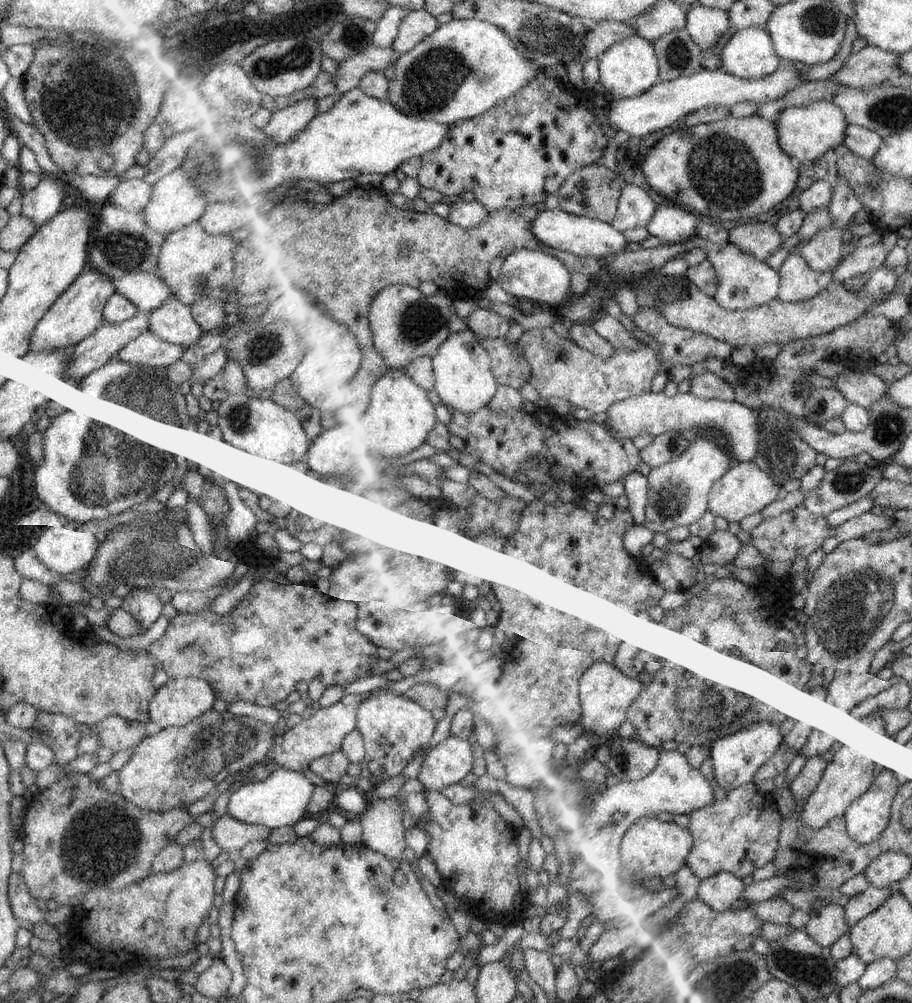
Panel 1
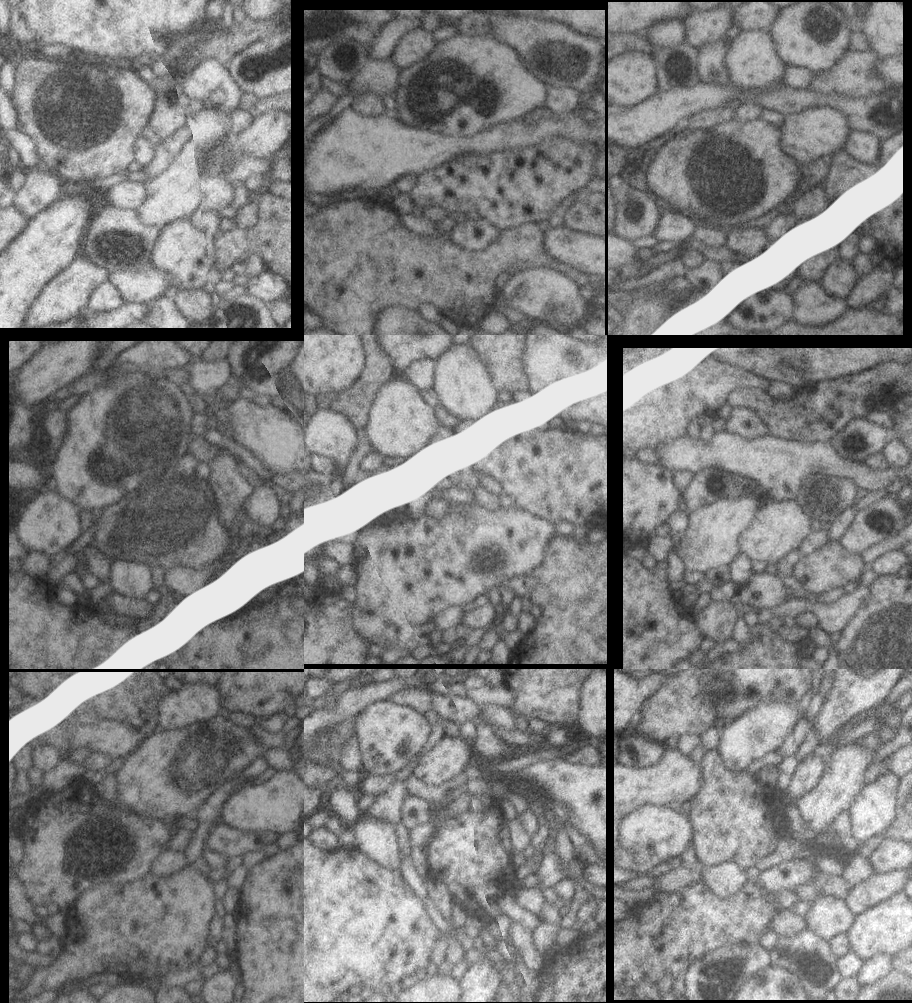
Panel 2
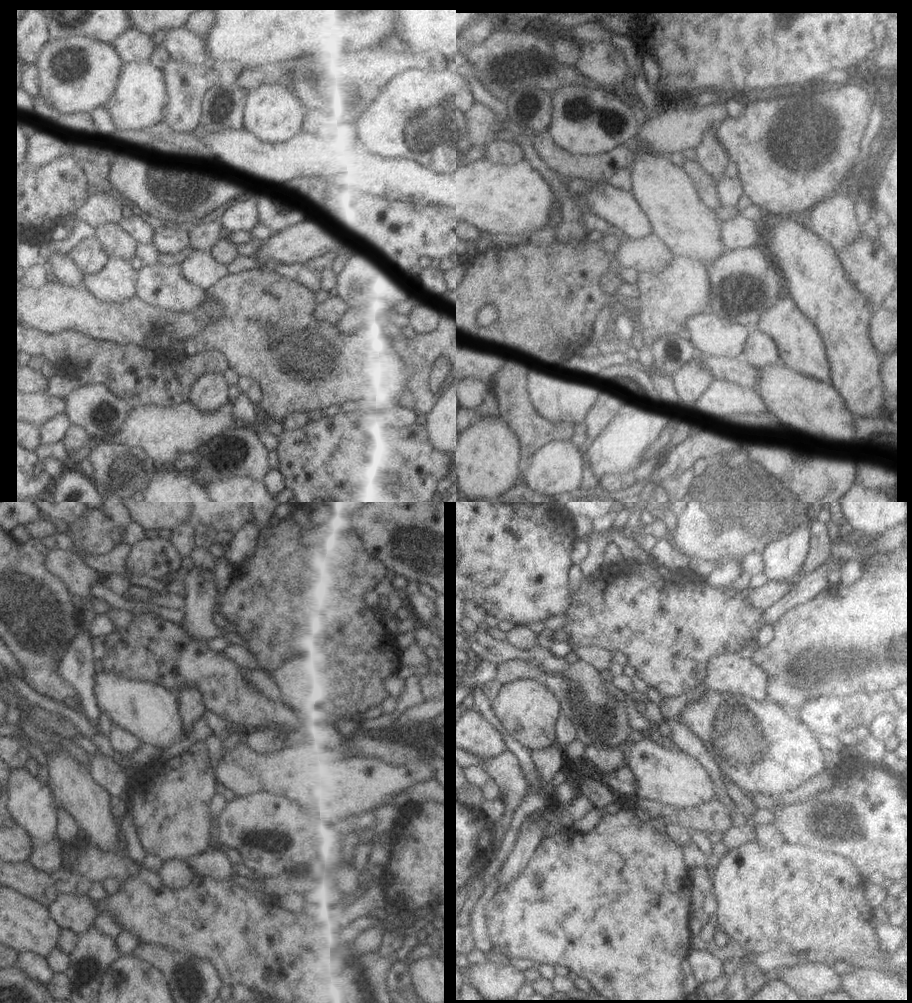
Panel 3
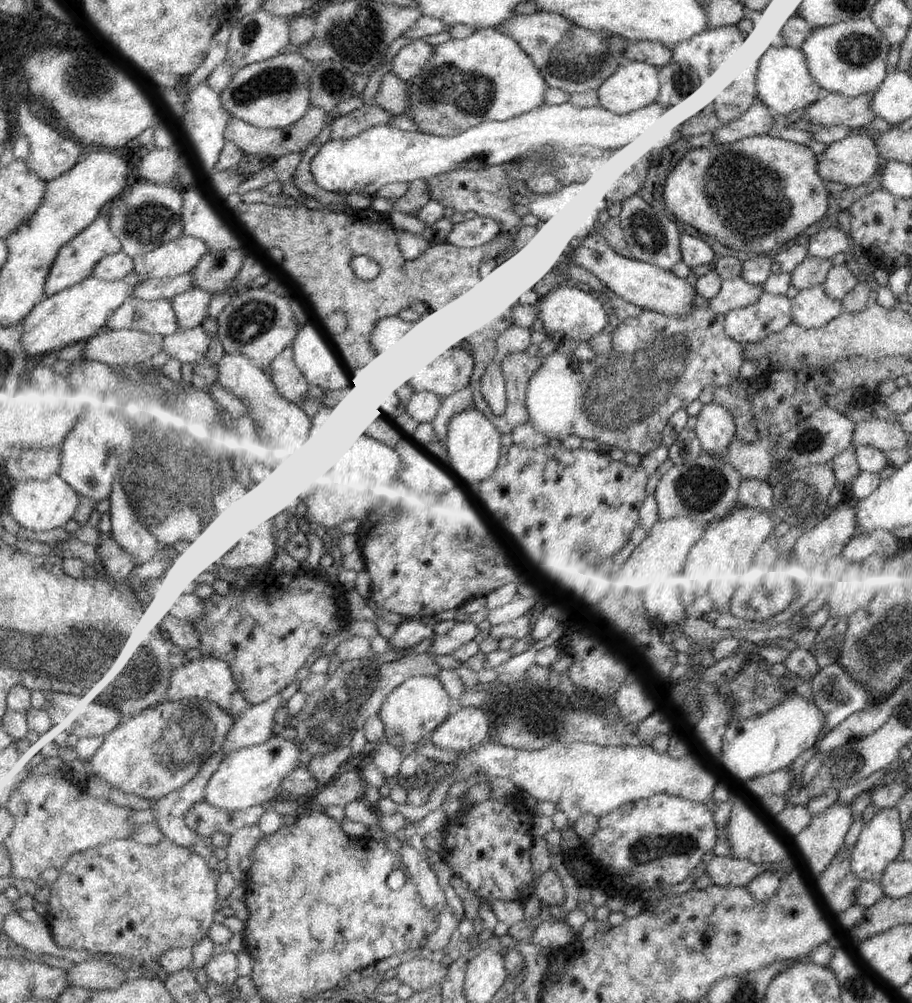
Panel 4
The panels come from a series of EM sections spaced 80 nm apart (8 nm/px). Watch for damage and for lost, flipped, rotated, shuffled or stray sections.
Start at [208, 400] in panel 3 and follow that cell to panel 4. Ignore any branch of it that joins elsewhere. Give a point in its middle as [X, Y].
[717, 430]

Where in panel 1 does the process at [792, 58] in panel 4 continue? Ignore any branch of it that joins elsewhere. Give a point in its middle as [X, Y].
[749, 54]

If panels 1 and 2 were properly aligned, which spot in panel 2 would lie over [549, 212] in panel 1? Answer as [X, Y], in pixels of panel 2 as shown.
[550, 233]

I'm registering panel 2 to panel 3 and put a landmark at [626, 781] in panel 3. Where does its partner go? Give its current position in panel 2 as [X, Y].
[303, 808]

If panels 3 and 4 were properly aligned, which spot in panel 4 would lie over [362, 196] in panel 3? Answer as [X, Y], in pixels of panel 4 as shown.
[527, 156]

